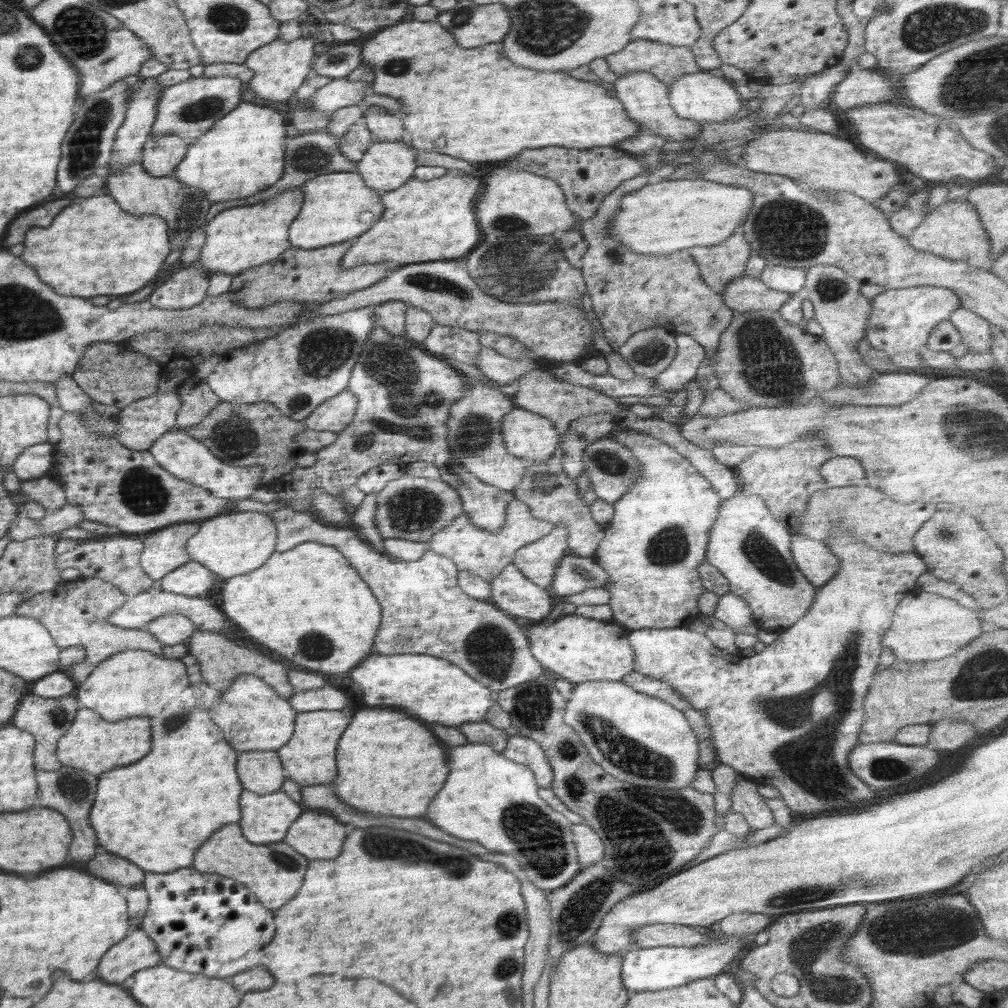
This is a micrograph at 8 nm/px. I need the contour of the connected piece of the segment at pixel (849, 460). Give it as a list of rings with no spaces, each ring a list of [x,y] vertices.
[[[844,456],[844,458],[828,460],[828,464],[824,464],[820,474],[824,476],[828,488],[856,486],[866,478],[866,468],[860,464],[860,460],[852,456]]]

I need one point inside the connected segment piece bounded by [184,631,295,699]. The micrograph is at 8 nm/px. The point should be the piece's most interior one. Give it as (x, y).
(221, 662)

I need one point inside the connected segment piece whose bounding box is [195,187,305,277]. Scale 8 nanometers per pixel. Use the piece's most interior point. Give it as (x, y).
(237, 239)

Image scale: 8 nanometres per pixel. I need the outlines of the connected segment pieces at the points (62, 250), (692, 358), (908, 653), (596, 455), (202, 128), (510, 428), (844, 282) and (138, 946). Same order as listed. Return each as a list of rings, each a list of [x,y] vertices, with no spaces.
[[[102,194],[68,206],[46,227],[31,228],[24,238],[24,250],[20,257],[25,264],[33,266],[41,280],[60,295],[88,300],[96,296],[131,294],[147,286],[153,282],[170,252],[172,247],[166,220],[158,215],[138,217],[134,213],[128,213],[112,197]]]
[[[675,333],[677,353],[674,360],[654,376],[654,386],[660,389],[681,389],[696,377],[698,366],[706,358],[706,349],[688,333]]]
[[[918,594],[904,598],[896,612],[892,628],[884,636],[884,646],[892,648],[896,658],[904,660],[940,660],[958,652],[964,644],[982,634],[982,615],[968,610],[956,600],[938,594]]]
[[[609,436],[606,438],[598,439],[593,443],[589,443],[584,448],[584,454],[582,454],[582,463],[584,463],[584,471],[588,473],[590,477],[590,483],[596,493],[597,498],[609,502],[614,505],[614,502],[618,502],[632,484],[638,482],[640,478],[640,461],[634,457],[632,449],[618,443],[618,441],[612,439]]]
[[[231,76],[190,77],[181,83],[166,87],[156,106],[156,122],[152,124],[150,139],[176,134],[185,138],[190,146],[194,139],[203,136],[214,123],[242,103],[240,96],[242,81]]]
[[[520,407],[512,410],[511,414],[504,416],[500,422],[500,427],[502,427],[506,451],[518,458],[530,460],[532,464],[542,464],[544,460],[548,460],[554,454],[554,450],[558,446],[562,445],[561,435],[558,434],[554,423],[544,416]]]
[[[820,264],[812,267],[807,270],[806,283],[802,290],[804,298],[808,298],[813,304],[813,318],[820,324],[823,329],[821,336],[837,358],[842,382],[864,387],[866,380],[876,376],[876,372],[868,368],[867,361],[860,357],[856,348],[858,342],[866,336],[866,324],[872,312],[872,299],[860,293],[860,286],[864,284],[841,268]]]
[[[134,928],[130,936],[120,940],[112,952],[104,956],[98,974],[102,980],[118,984],[138,971],[160,965],[160,960],[156,943],[142,928]]]

